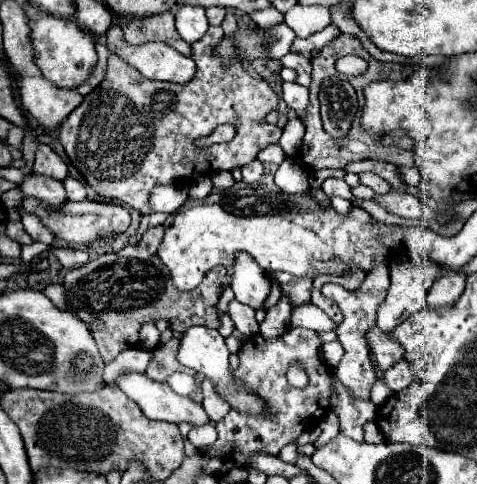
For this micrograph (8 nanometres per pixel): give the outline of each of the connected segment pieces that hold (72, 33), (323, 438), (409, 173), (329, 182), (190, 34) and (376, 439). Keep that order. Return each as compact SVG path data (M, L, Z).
M24 3L24 13L30 19L30 39L32 39L32 47L34 47L34 63L40 69L42 77L60 89L76 89L82 83L86 83L90 79L96 63L98 63L98 55L94 49L94 45L96 45L94 33L90 33L86 27L80 27L74 19L54 17L54 15L46 13L44 9L32 5L32 3Z
M333 411L327 412L326 414L329 415L326 415L319 420L320 422L324 423L319 423L322 433L314 443L316 449L331 441L339 433L339 419L337 415Z
M400 167L398 173L406 185L418 185L420 183L420 171L416 167Z
M330 177L330 179L326 179L324 181L324 185L322 185L322 191L326 193L326 195L340 195L340 197L344 197L344 199L352 199L352 193L350 193L350 187L346 185L346 181L344 179L336 179L336 177Z
M184 5L176 13L176 31L186 43L196 43L208 31L208 19L204 15L204 7Z
M368 421L368 423L364 425L364 441L366 441L366 443L384 443L384 441L386 441L374 421Z

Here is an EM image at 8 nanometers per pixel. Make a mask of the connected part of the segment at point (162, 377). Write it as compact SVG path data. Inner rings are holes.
M172 337L164 347L160 347L160 349L156 351L156 357L152 359L152 363L148 365L145 372L150 379L154 379L154 381L166 381L166 377L170 377L170 375L176 373L176 371L184 371L184 373L188 373L188 375L196 375L196 371L186 369L184 365L178 363L178 359L176 359L178 343L180 343L180 341Z

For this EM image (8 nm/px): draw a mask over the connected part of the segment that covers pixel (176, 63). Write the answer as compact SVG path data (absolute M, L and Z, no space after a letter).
M114 23L110 27L110 31L106 33L106 41L108 41L108 49L112 53L116 53L122 61L126 61L128 65L132 65L134 69L140 71L140 75L144 75L146 79L152 81L170 81L170 83L190 83L194 79L196 73L196 63L190 57L184 57L182 53L178 53L174 47L170 47L168 43L162 41L150 41L150 43L142 43L142 45L130 45L126 43L126 39L122 37L122 29L118 23Z

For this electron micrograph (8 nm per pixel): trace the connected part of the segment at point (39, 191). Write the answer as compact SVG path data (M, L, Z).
M30 171L20 189L28 195L28 197L36 197L48 205L56 205L60 207L60 203L66 201L66 195L64 195L64 187L60 181L52 179L52 177L44 177L44 175L36 175L34 171Z

